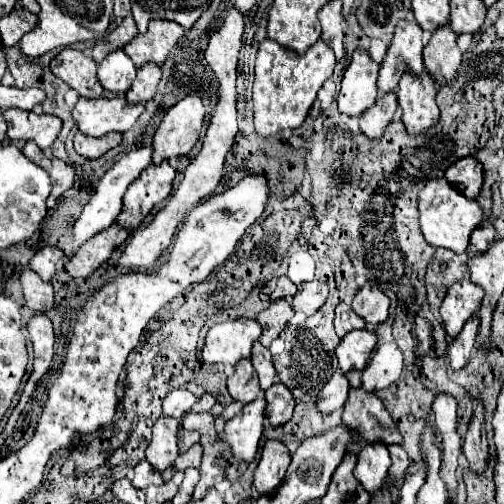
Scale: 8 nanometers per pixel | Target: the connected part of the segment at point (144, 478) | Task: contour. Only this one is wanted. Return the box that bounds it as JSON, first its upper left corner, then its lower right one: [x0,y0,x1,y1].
[132,460,162,490]

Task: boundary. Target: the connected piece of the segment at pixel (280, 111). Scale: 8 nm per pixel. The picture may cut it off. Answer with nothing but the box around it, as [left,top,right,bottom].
[254,38,334,136]

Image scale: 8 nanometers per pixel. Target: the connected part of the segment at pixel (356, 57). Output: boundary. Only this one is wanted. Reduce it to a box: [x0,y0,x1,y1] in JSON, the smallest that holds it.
[338,48,380,116]

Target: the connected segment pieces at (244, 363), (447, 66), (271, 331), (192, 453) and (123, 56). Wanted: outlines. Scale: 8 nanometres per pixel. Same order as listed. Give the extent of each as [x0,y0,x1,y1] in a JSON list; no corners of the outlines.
[[228,358,262,404],[424,24,462,80],[256,298,294,346],[174,444,202,470],[98,50,136,94]]

